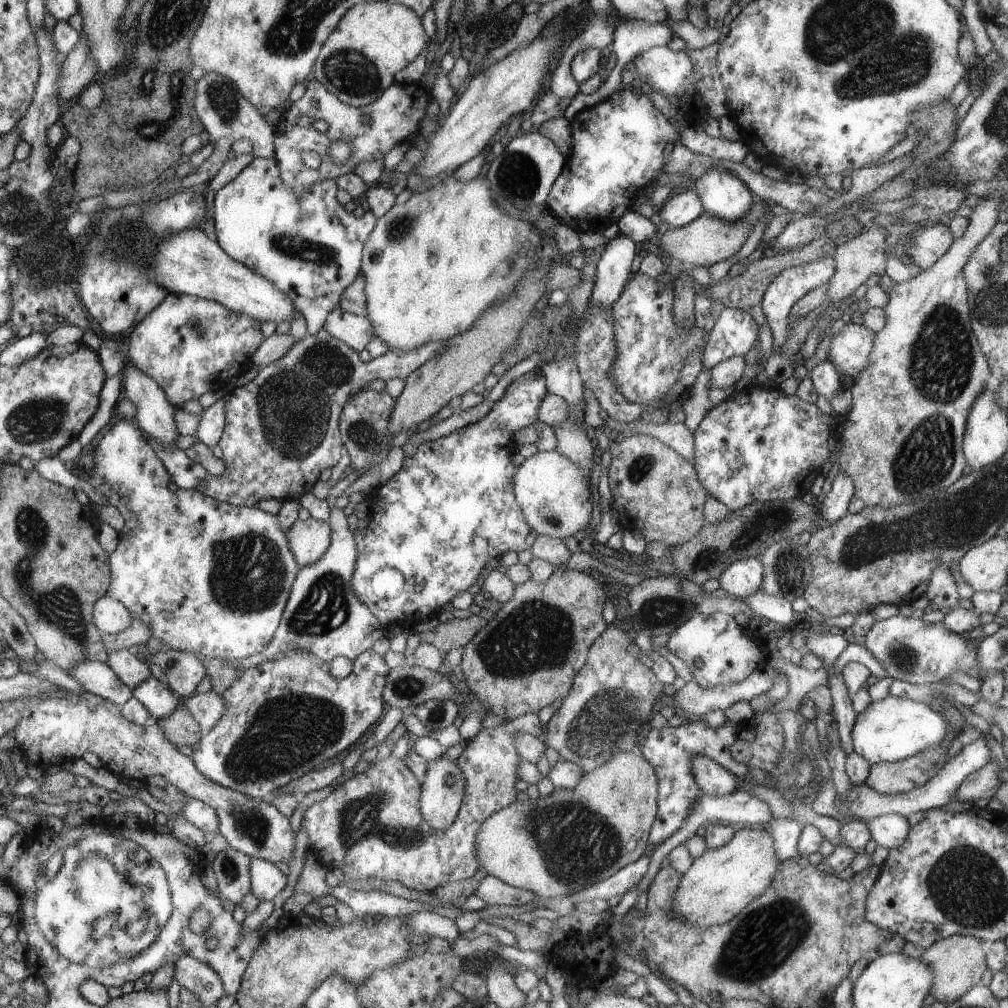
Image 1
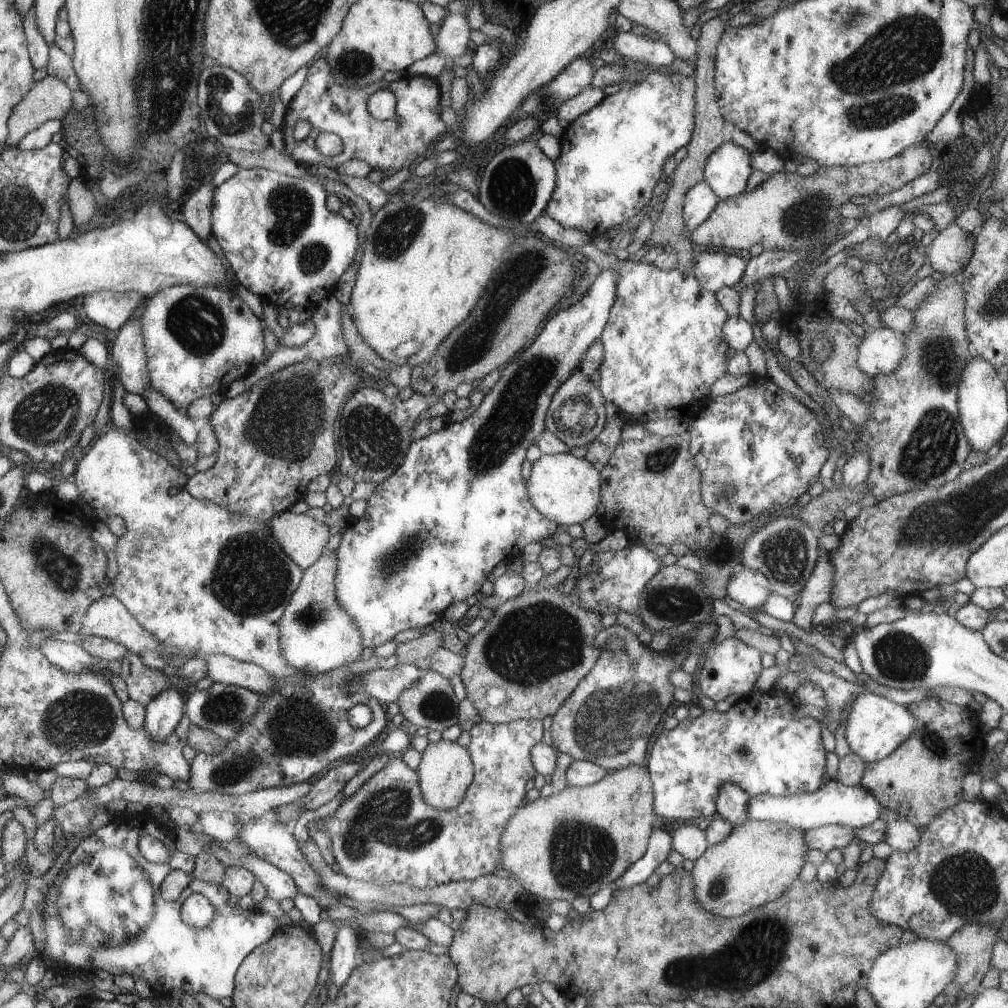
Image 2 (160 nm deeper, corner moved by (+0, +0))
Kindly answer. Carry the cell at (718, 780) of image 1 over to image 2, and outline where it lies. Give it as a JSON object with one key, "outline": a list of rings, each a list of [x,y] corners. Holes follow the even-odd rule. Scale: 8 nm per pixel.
{"outline":[[[722,784],[716,814],[728,820],[733,827],[740,826],[749,819],[747,811],[749,797],[749,794],[738,785]]]}

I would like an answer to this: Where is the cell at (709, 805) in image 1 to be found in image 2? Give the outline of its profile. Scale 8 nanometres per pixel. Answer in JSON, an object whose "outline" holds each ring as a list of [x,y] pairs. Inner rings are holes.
{"outline":[[[828,779],[818,790],[804,794],[781,797],[760,795],[749,797],[748,818],[759,821],[786,823],[803,831],[817,829],[826,825],[848,825],[853,829],[862,828],[879,818],[884,810],[883,804],[874,798],[861,784],[845,785]]]}

